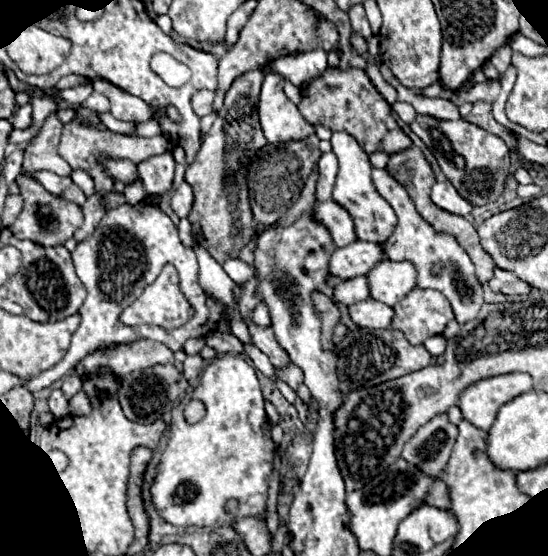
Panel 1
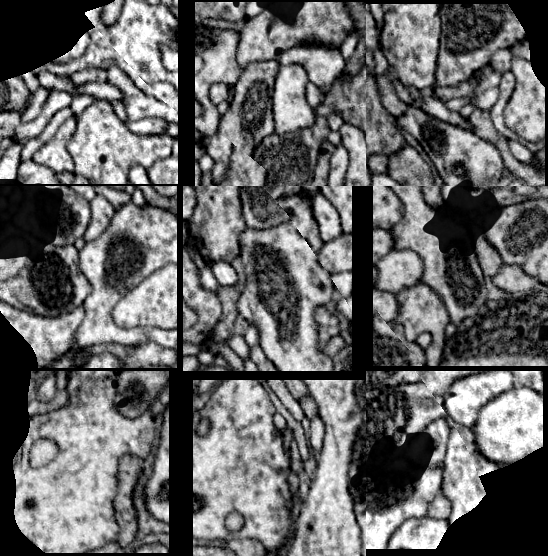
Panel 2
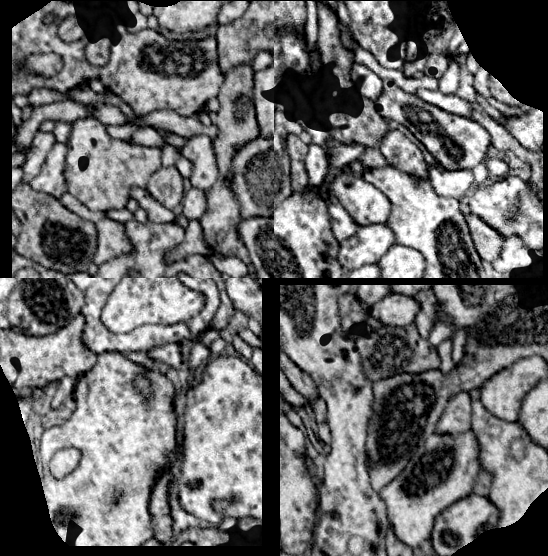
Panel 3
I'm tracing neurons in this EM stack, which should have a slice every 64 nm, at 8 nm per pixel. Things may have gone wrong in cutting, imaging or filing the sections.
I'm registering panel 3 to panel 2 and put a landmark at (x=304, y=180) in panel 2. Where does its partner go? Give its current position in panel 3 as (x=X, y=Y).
(x=282, y=185)

